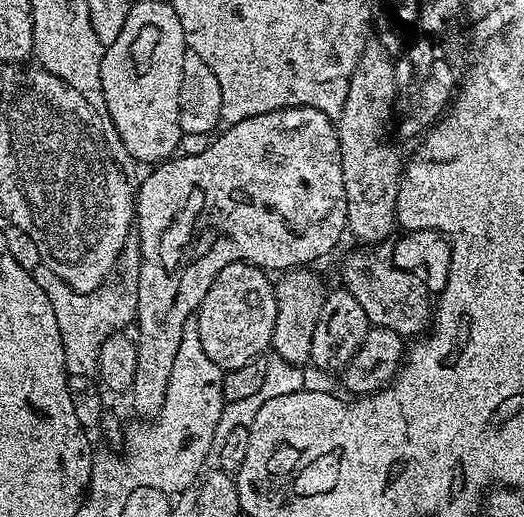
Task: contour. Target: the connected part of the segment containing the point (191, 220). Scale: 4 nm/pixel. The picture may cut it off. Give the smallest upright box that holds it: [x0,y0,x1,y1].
[130,106,347,420]

